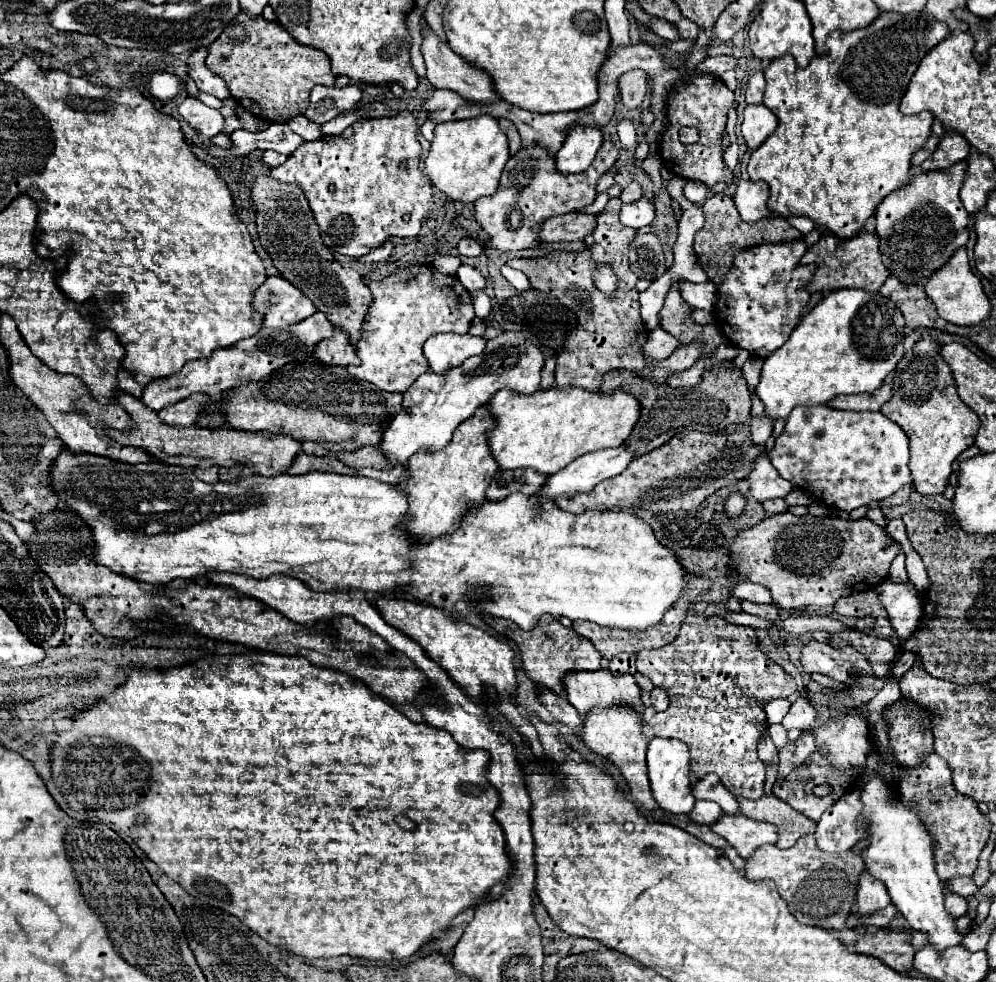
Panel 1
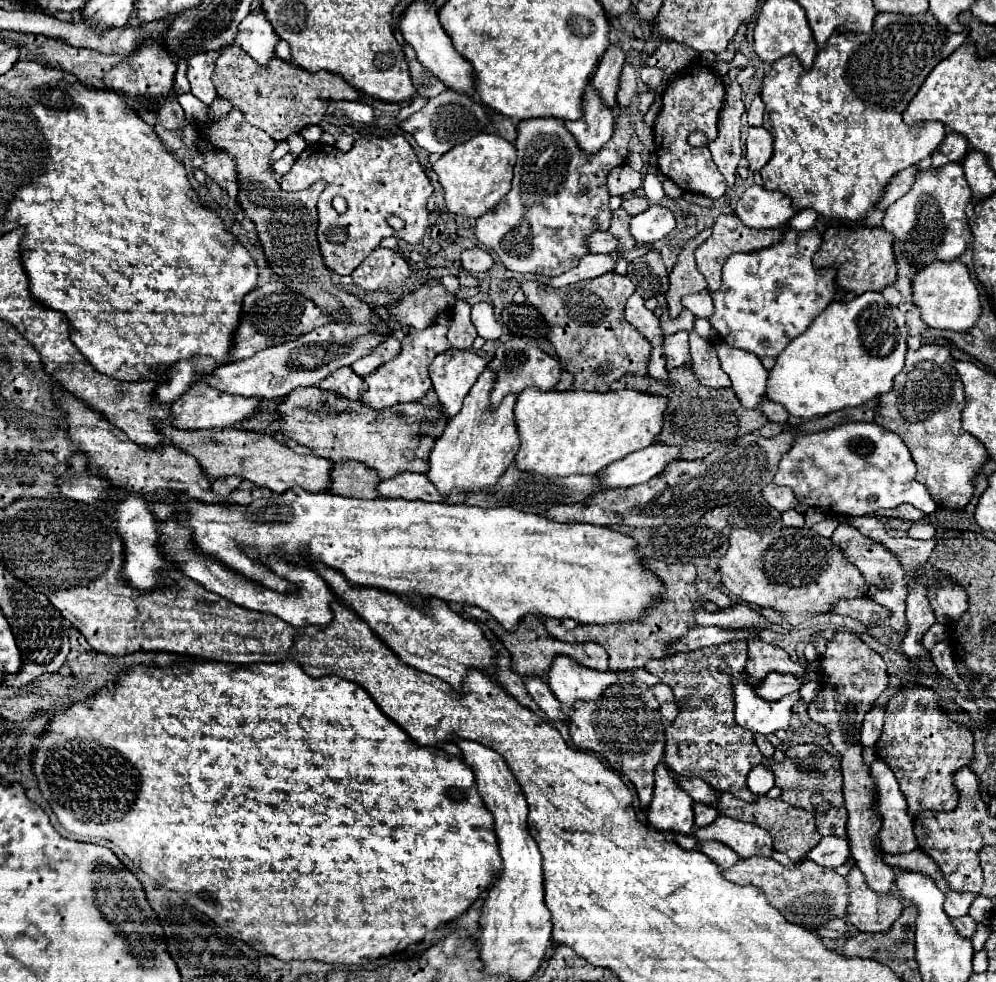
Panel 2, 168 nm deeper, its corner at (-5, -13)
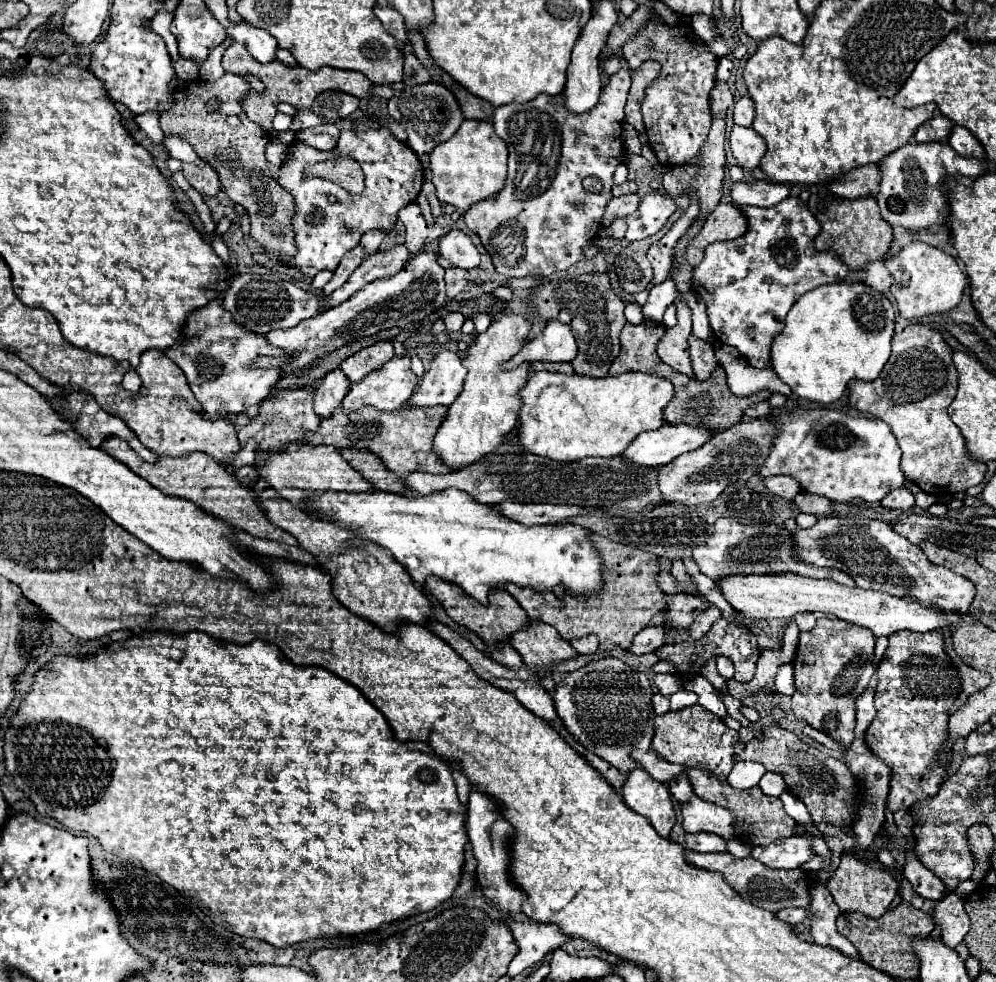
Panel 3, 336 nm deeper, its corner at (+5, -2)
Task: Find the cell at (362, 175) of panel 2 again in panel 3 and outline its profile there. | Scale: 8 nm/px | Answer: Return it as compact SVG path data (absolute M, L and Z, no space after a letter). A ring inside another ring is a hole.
M384 126L378 130L364 132L342 130L336 148L328 152L316 150L300 140L294 140L288 146L286 160L282 162L278 174L278 184L288 190L296 200L294 232L298 254L290 260L290 266L302 270L308 278L314 278L324 268L334 270L340 264L342 256L360 242L364 232L372 228L382 228L386 232L394 230L398 212L416 200L422 190L422 180L424 174L420 158ZM332 156L350 156L362 166L366 178L366 188L362 194L348 194L334 182L322 178L302 178L306 164L322 162ZM330 196L334 196L332 204Z

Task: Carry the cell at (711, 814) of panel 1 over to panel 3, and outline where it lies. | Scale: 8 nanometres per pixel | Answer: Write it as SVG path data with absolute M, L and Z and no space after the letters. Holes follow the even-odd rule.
M682 774L682 776L676 778L676 780L672 780L668 786L670 786L672 796L674 796L680 804L686 804L686 802L694 796L694 790L692 790L692 786L690 786L686 774Z

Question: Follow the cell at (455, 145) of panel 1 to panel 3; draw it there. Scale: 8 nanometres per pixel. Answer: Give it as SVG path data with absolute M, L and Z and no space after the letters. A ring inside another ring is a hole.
M464 120L460 130L450 140L438 144L430 152L428 168L432 170L432 182L436 186L440 202L452 204L458 210L466 212L472 204L494 196L504 186L506 160L508 160L508 148L494 134L490 122Z

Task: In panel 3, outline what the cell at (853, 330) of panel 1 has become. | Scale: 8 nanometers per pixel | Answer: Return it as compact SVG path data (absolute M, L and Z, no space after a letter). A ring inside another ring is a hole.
M836 282L798 298L784 330L770 350L770 364L790 390L806 400L830 404L842 398L850 380L874 380L890 358L894 308L878 290L862 282Z

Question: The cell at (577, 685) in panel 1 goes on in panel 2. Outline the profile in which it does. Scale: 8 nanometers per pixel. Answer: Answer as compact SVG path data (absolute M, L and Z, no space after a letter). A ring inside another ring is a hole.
M556 655L548 669L546 683L560 703L572 707L580 699L596 701L596 697L600 697L606 687L618 683L618 675L612 671L602 673L596 669L588 669L576 663L572 657Z

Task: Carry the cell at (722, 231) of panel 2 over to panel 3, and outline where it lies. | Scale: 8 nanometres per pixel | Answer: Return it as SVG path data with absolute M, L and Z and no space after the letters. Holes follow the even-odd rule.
M720 202L716 210L706 218L700 234L694 240L690 240L688 250L686 250L688 264L698 266L710 242L734 240L734 238L740 238L746 230L748 230L748 222L746 222L744 212L732 204Z

